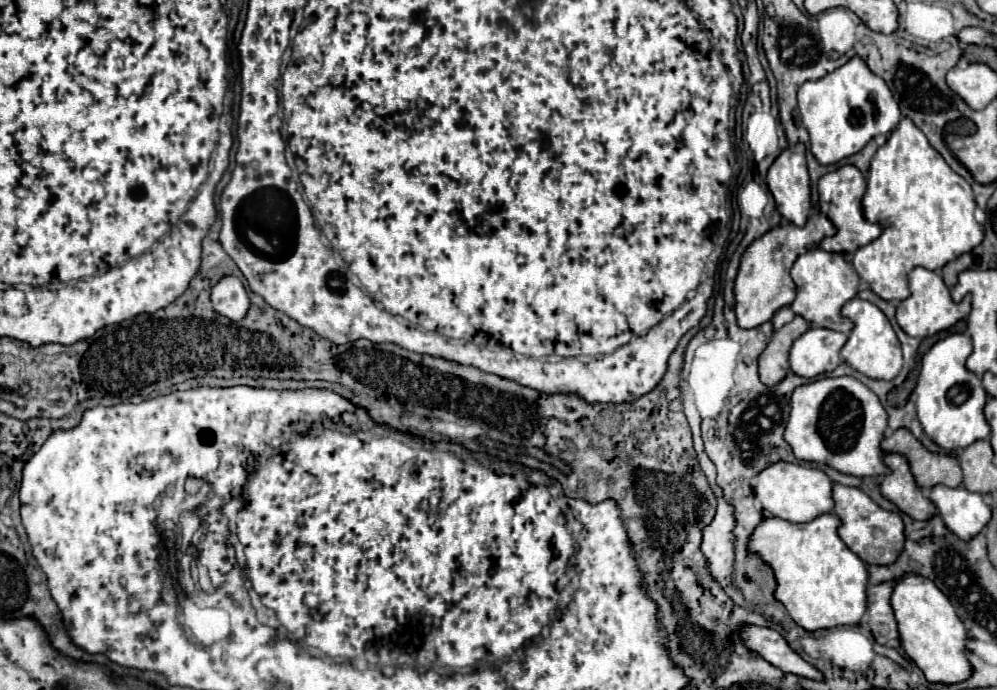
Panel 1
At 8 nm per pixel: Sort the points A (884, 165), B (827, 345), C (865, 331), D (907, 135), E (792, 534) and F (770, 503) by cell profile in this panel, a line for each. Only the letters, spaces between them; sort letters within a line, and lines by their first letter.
A D
B
C
E
F

